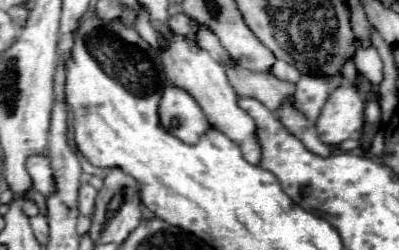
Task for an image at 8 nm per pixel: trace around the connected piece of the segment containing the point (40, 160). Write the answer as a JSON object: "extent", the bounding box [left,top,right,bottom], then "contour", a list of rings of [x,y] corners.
{"extent":[27,155,55,197],"contour":[[[31,155],[27,157],[27,173],[31,175],[33,189],[49,197],[55,191],[55,179],[51,169],[49,155]]]}

